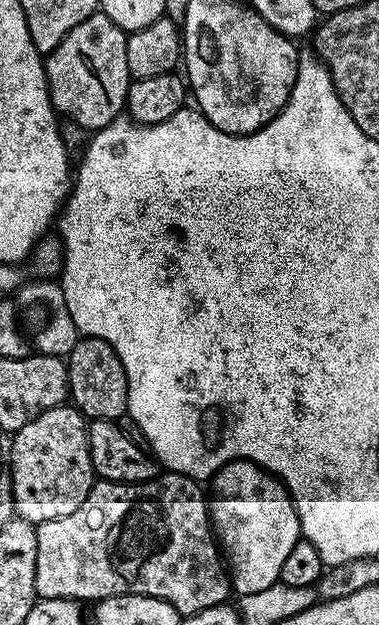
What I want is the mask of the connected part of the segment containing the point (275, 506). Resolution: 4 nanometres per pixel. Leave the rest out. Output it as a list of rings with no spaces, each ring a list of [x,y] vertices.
[[[229,461],[209,485],[212,529],[228,566],[233,592],[241,598],[279,584],[280,567],[302,537],[300,519],[285,485],[251,461]]]

